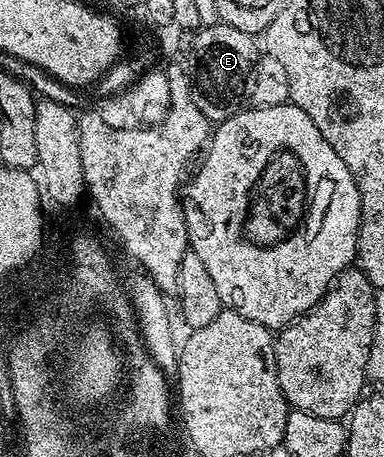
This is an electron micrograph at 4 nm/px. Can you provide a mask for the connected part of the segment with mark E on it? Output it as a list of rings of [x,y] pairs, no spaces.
[[[219,22],[198,28],[192,51],[194,72],[190,76],[190,93],[200,114],[212,122],[232,118],[247,103],[252,70],[260,55],[260,48],[254,45],[254,40],[251,33],[236,30],[231,24]]]

